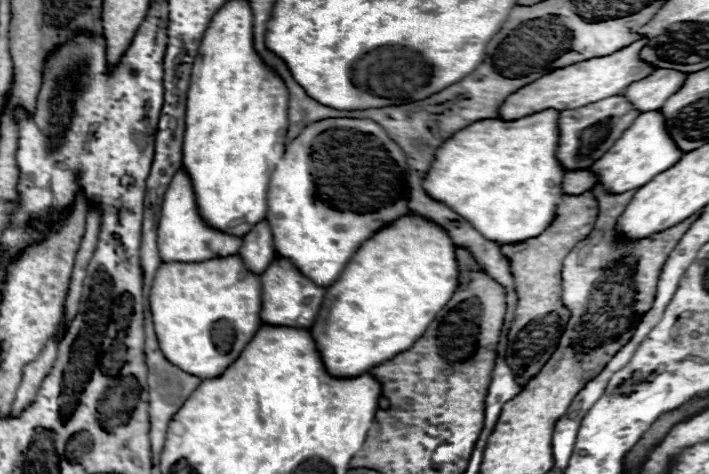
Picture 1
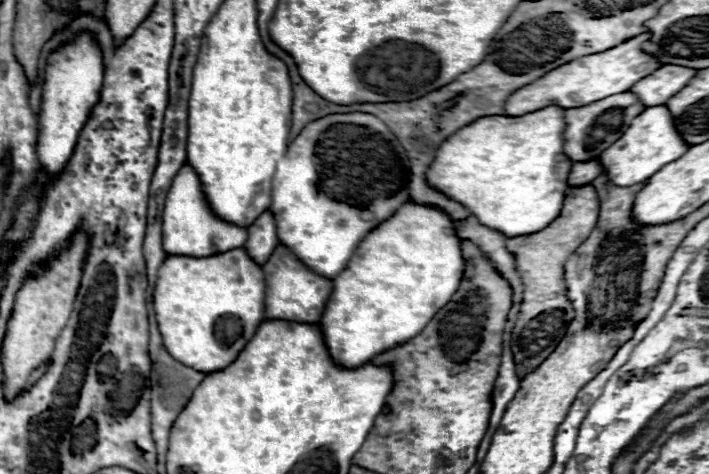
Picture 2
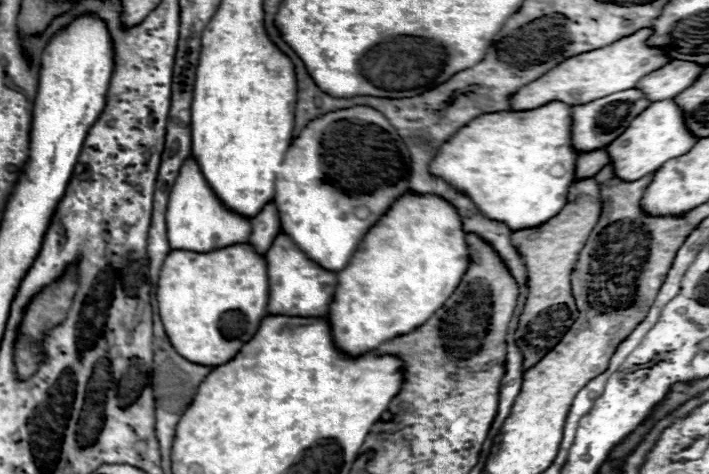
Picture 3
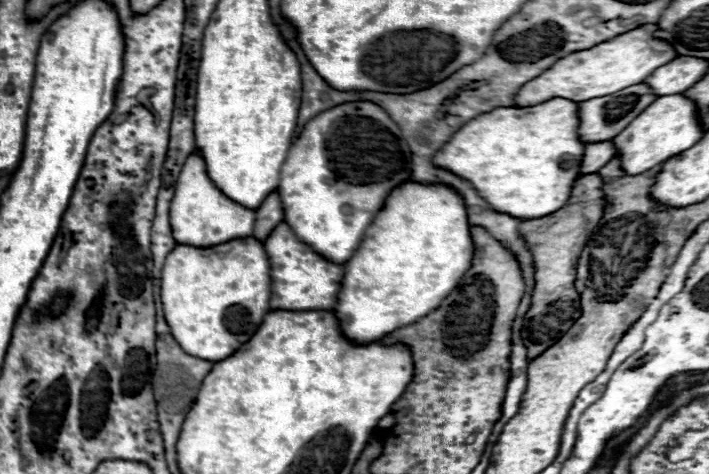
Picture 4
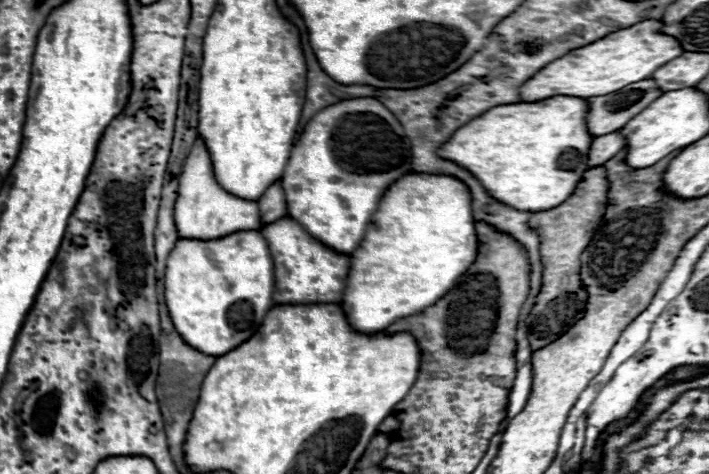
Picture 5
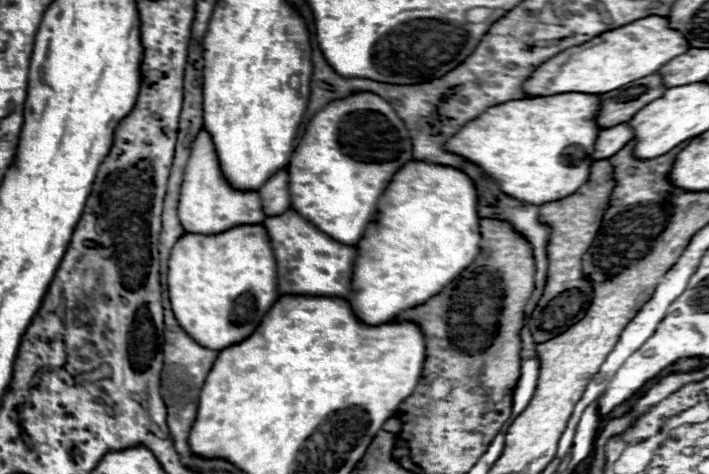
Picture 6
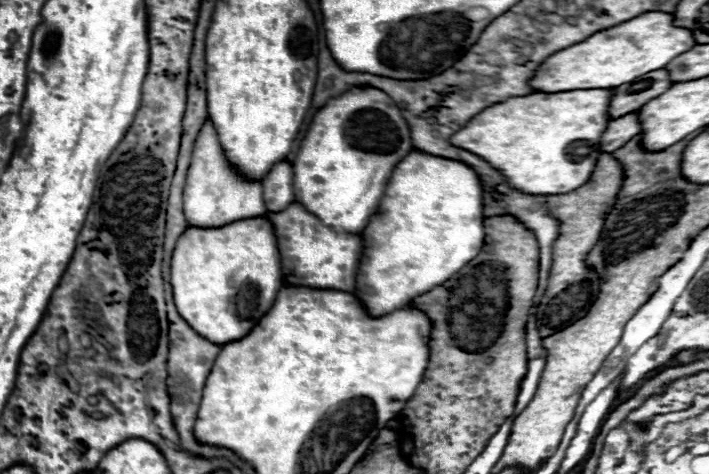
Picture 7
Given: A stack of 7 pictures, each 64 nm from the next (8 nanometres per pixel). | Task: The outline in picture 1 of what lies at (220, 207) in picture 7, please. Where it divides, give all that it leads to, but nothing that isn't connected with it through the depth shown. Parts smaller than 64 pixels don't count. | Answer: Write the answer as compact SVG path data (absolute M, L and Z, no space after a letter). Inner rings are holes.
M182 168L182 172L176 172L172 178L172 184L168 186L162 212L160 212L160 258L164 262L204 262L210 258L230 256L236 254L242 246L242 236L230 236L224 234L212 226L208 226L196 204L194 186L190 182L188 172Z

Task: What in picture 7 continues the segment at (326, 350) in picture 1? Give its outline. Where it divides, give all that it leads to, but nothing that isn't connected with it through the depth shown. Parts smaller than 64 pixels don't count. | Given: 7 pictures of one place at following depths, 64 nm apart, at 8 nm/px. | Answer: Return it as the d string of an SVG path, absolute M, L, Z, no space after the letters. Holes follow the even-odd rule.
M412 148L410 154L396 164L388 188L380 200L380 208L362 232L364 252L356 274L356 294L364 302L372 316L390 314L398 308L408 306L420 292L432 290L436 284L456 274L484 244L484 202L482 182L468 164L432 156L428 152Z

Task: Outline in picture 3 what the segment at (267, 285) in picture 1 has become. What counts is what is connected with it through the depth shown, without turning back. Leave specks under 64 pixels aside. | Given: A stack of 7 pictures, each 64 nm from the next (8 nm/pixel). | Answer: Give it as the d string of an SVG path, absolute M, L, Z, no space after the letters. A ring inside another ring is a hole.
M278 232L272 246L266 252L268 264L268 314L286 314L286 316L324 316L330 310L330 302L336 292L336 272L318 266L310 260L286 232Z

